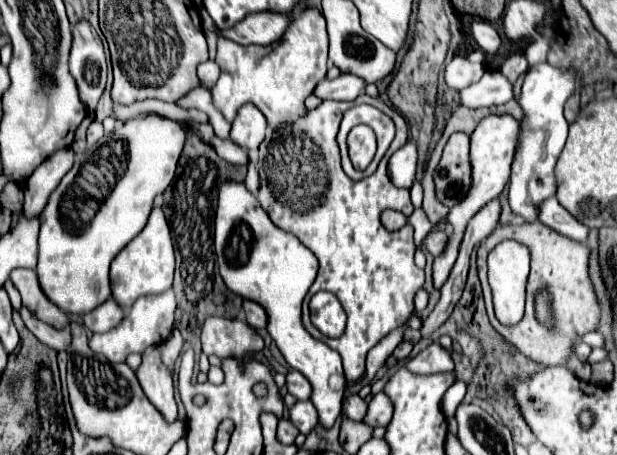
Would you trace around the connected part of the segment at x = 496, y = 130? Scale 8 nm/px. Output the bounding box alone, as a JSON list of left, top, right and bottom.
[432,114,520,290]

